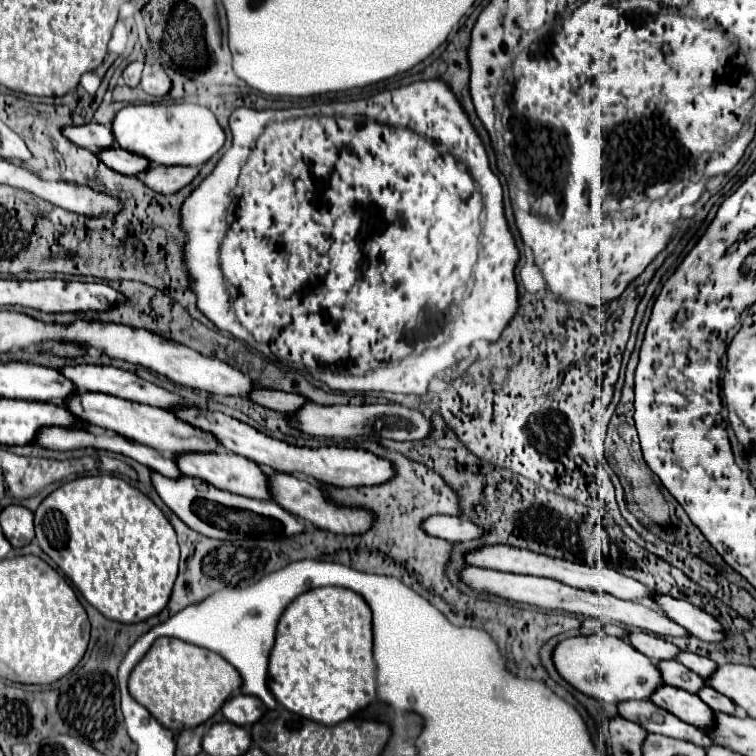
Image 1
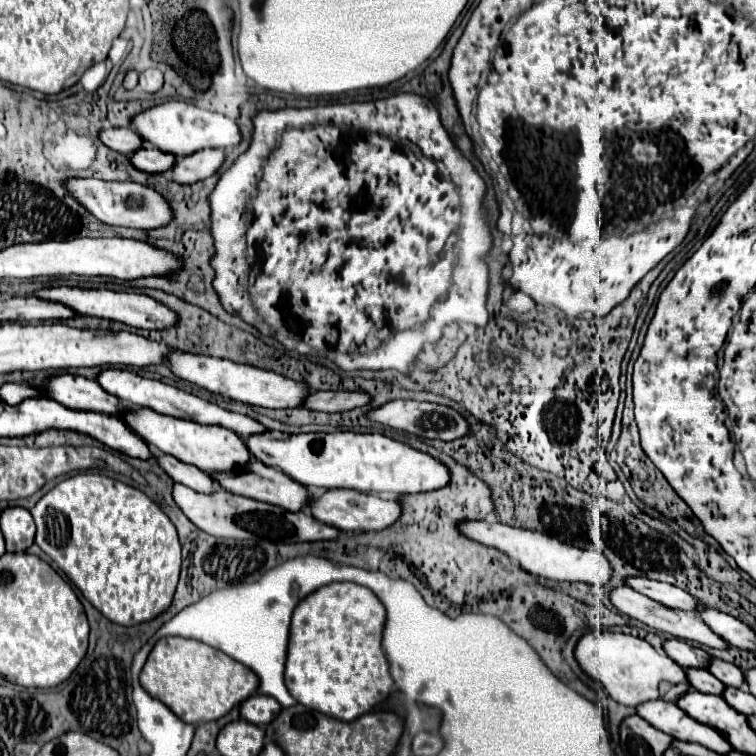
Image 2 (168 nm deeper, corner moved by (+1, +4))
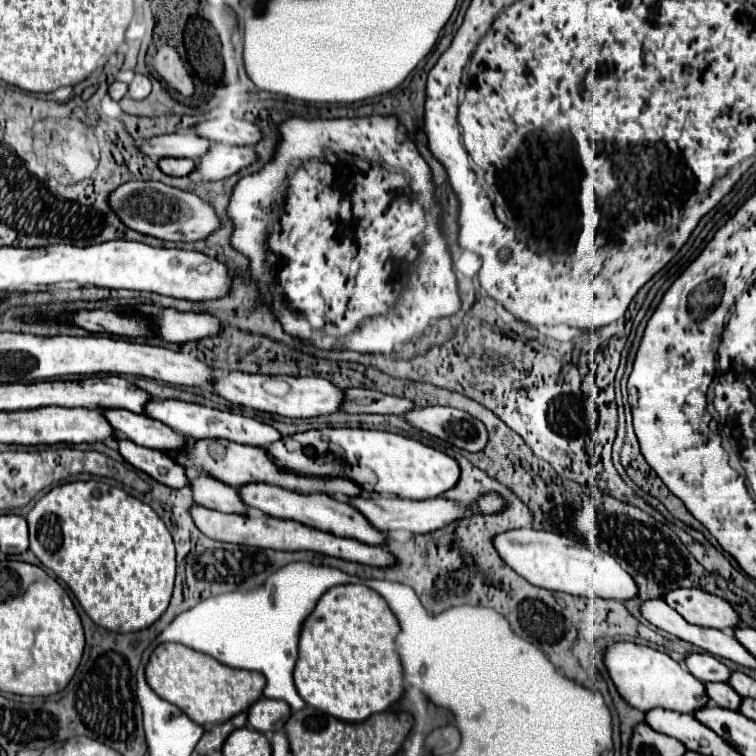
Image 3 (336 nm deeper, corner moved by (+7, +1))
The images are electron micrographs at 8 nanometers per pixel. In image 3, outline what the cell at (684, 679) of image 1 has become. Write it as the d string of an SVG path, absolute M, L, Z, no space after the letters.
M706 683L706 691L710 691L710 699L718 703L718 707L738 711L742 697L728 683Z

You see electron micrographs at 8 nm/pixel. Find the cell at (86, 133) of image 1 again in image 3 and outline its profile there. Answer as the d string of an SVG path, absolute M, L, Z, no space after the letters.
M192 131L152 137L146 145L142 145L142 151L146 151L152 159L164 159L164 157L200 159L202 155L208 153L208 149L210 149L210 141L202 139Z

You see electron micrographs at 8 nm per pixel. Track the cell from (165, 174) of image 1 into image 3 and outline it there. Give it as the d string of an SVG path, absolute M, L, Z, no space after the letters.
M214 143L210 151L198 159L198 169L194 173L202 175L206 181L218 181L238 173L244 167L250 167L258 159L254 147L238 147Z

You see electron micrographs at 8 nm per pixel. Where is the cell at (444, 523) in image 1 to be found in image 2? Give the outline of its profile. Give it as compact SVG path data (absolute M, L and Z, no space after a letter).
M460 520L458 530L468 536L470 540L476 540L484 546L498 548L500 552L508 554L512 560L518 560L520 566L528 572L534 572L538 576L558 580L558 582L588 582L594 586L604 586L610 580L610 564L606 556L598 550L580 550L572 548L560 540L552 540L550 536L544 536L540 532L524 530L524 528L512 528L494 520Z

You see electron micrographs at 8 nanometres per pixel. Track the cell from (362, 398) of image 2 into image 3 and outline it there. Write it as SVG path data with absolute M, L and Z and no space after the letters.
M348 389L346 391L346 413L394 413L402 415L412 411L416 405L410 399L402 399L396 395L384 395L380 391L370 389Z

